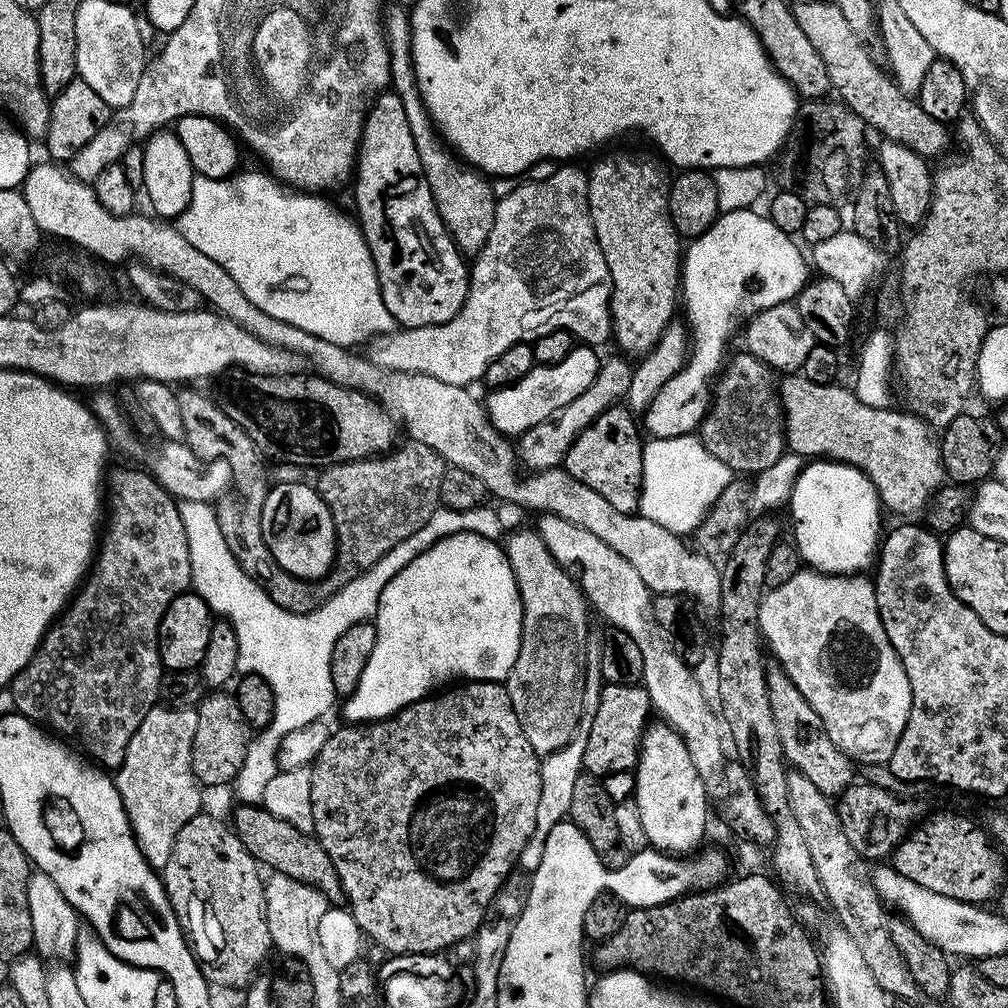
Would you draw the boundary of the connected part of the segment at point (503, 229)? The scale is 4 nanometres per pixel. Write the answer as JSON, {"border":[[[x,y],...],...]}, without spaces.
{"border":[[[576,166],[557,167],[560,168],[557,172],[552,172],[541,180],[528,180],[517,188],[508,188],[497,199],[490,238],[474,258],[470,268],[468,296],[456,317],[441,324],[397,330],[379,337],[375,341],[376,367],[388,372],[417,372],[438,378],[438,382],[472,386],[475,380],[479,381],[483,377],[486,366],[490,366],[498,354],[510,350],[510,346],[515,344],[537,340],[542,334],[550,334],[550,330],[566,330],[585,345],[601,346],[607,340],[609,343],[612,336],[611,319],[552,320],[575,296],[584,296],[608,280],[606,258],[602,254],[602,246],[598,246],[594,222],[590,218],[588,174],[583,167],[572,167]]]}

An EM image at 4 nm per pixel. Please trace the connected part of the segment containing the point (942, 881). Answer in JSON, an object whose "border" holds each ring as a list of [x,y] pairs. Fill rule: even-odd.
{"border":[[[936,812],[926,820],[913,828],[897,846],[890,857],[891,867],[902,874],[902,878],[910,878],[910,882],[918,882],[918,886],[926,886],[926,890],[934,890],[934,894],[946,894],[946,898],[960,900],[963,904],[987,905],[987,900],[999,894],[1000,883],[1004,880],[1005,857],[991,835],[981,825],[980,829],[970,817],[959,816],[956,812]]]}

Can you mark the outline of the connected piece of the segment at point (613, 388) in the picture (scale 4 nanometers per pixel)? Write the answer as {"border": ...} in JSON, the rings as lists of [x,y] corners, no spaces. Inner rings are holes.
{"border":[[[615,355],[601,363],[597,377],[594,382],[590,383],[585,393],[579,394],[578,398],[574,398],[568,405],[562,406],[560,412],[551,419],[534,426],[519,437],[518,460],[523,467],[524,464],[528,467],[525,469],[538,473],[545,472],[548,468],[561,467],[564,463],[565,454],[568,453],[570,446],[578,438],[578,434],[582,430],[586,430],[586,426],[590,426],[590,422],[594,422],[594,418],[598,418],[598,414],[619,405],[627,397],[634,368],[631,363],[627,364],[629,361],[623,355]]]}

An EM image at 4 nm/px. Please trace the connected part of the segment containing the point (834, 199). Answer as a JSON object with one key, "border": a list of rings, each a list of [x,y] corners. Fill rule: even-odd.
{"border":[[[805,99],[797,107],[791,135],[778,153],[776,176],[785,189],[798,190],[808,205],[843,209],[856,199],[864,173],[870,168],[867,134],[863,118],[839,99]]]}

